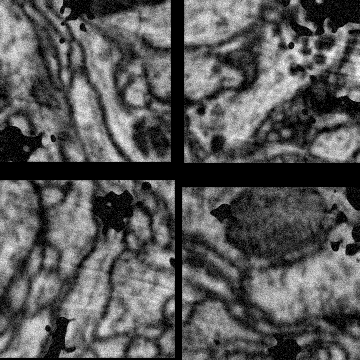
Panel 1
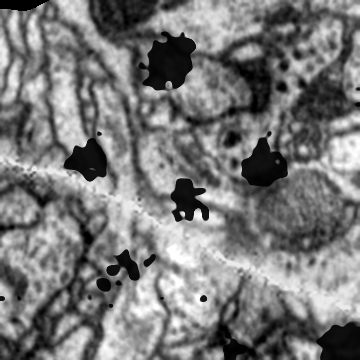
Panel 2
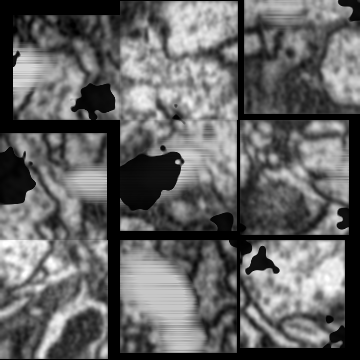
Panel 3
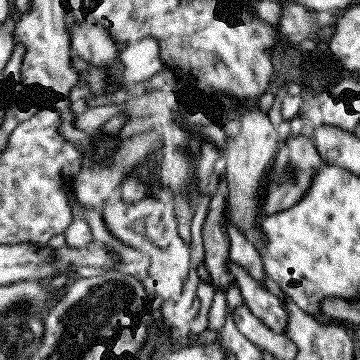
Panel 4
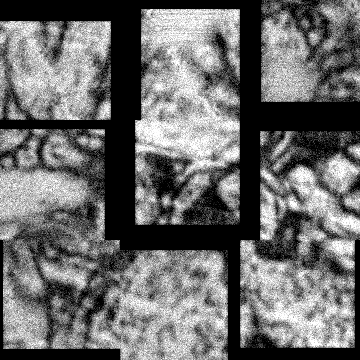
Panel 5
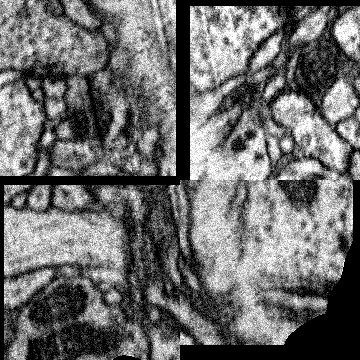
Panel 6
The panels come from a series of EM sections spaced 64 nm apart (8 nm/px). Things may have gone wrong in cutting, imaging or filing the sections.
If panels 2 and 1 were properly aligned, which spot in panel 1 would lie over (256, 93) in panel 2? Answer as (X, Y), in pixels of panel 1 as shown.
(256, 79)

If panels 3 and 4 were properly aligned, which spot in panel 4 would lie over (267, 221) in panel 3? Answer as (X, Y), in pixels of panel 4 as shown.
(273, 194)

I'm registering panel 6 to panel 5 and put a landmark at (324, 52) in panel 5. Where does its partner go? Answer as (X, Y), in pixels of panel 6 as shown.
(66, 122)

